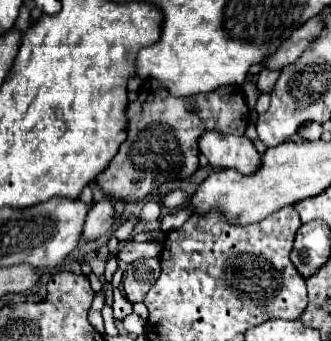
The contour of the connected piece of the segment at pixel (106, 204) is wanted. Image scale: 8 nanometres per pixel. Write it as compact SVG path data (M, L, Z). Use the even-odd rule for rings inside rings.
M104 198L94 204L84 224L84 240L104 236L114 226L114 200Z

